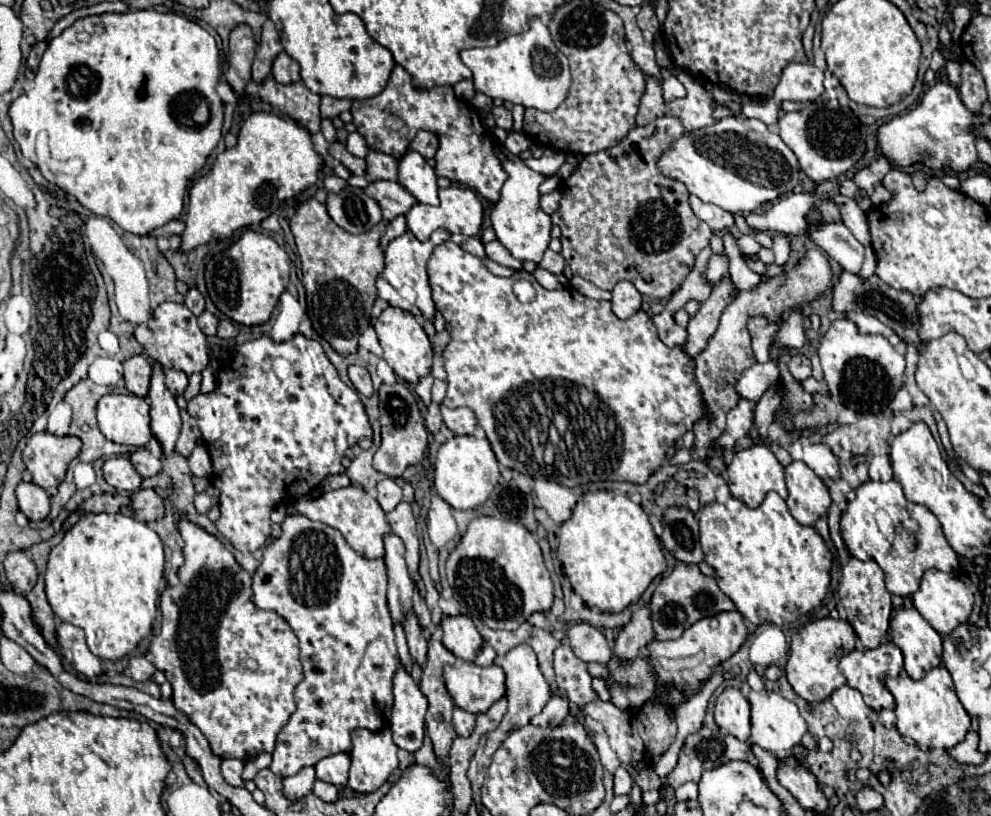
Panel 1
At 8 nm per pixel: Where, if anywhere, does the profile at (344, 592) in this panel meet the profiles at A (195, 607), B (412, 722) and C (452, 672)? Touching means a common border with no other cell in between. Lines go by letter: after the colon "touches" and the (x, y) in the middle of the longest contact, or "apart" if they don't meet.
A: touches (298, 655)
B: touches (393, 695)
C: apart

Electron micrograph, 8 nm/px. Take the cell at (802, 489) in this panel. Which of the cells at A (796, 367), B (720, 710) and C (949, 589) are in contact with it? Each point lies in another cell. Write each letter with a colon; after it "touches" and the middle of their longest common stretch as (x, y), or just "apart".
A: apart
B: apart
C: apart

